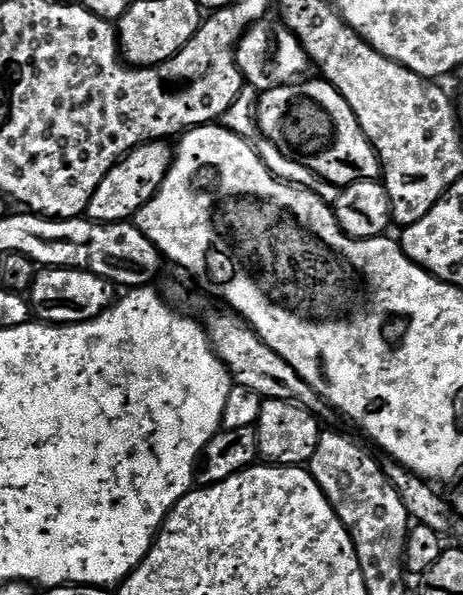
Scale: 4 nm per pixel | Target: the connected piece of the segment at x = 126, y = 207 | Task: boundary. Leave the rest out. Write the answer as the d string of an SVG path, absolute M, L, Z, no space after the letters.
M165 139L146 141L144 145L135 146L111 167L111 171L107 171L103 183L99 183L95 195L91 195L87 210L88 220L112 223L128 222L136 218L137 212L157 194L163 179L169 174L169 168L173 166L174 152L174 146Z

